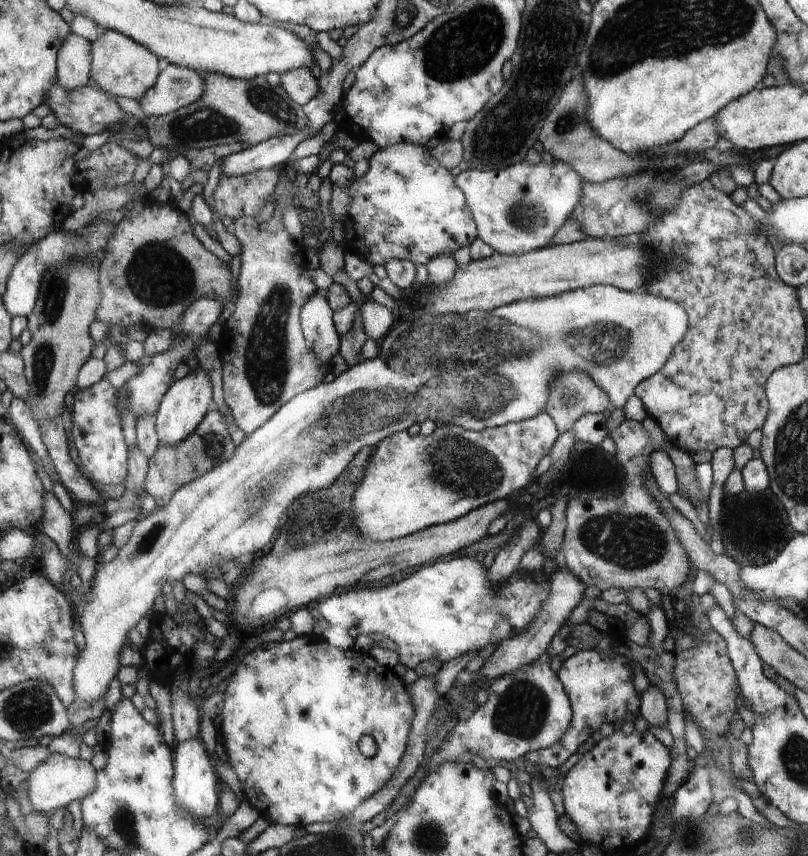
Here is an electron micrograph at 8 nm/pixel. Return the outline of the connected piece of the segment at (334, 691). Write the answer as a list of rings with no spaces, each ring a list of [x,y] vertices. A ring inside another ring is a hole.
[[[317,632],[310,634],[310,636],[296,637],[291,641],[272,642],[268,648],[263,648],[260,645],[246,654],[242,662],[238,663],[232,676],[234,678],[228,678],[230,684],[225,690],[224,704],[220,704],[221,708],[218,711],[219,715],[222,715],[222,729],[218,735],[224,741],[229,764],[243,786],[245,792],[242,797],[243,800],[248,801],[249,805],[259,812],[259,816],[264,816],[270,820],[271,824],[294,825],[299,828],[305,827],[306,824],[314,824],[314,822],[339,822],[346,817],[348,818],[358,804],[378,792],[392,778],[402,755],[406,752],[408,734],[410,734],[412,717],[414,716],[413,702],[410,695],[406,694],[404,684],[394,674],[394,670],[378,663],[368,652],[333,647],[321,633]],[[365,734],[372,736],[376,741],[377,752],[373,757],[366,757],[358,749],[358,741]]]

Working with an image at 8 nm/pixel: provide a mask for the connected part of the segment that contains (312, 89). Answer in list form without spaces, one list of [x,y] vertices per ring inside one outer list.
[[[298,67],[279,74],[280,86],[288,93],[290,99],[300,106],[310,102],[319,92],[318,79],[308,67]]]

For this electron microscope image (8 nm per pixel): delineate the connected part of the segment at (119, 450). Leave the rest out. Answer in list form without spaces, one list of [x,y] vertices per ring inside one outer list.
[[[106,379],[90,388],[79,389],[75,397],[73,436],[79,451],[81,473],[100,484],[124,484],[126,476],[126,443],[117,409],[117,389]]]

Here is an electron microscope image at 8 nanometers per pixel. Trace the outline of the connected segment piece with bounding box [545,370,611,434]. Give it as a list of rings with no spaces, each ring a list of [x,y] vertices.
[[[572,371],[562,373],[551,384],[551,394],[549,395],[548,408],[545,409],[559,427],[560,434],[572,429],[574,422],[584,416],[586,412],[604,412],[610,406],[611,398],[592,380],[590,375],[584,371]]]

